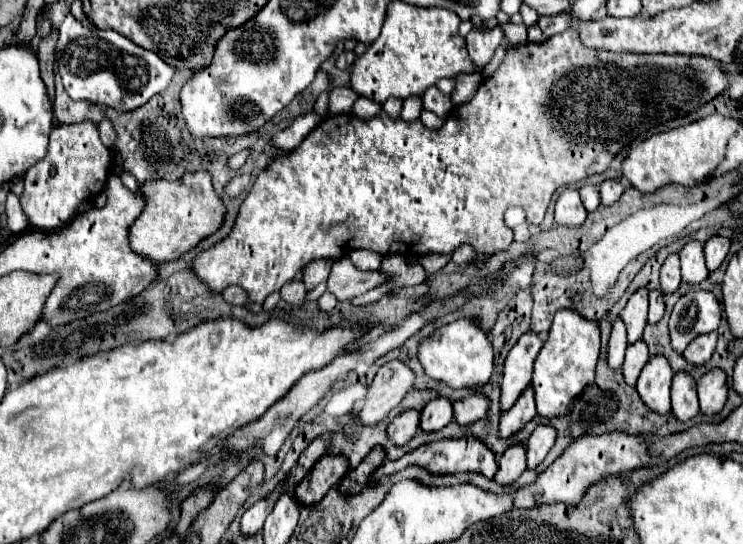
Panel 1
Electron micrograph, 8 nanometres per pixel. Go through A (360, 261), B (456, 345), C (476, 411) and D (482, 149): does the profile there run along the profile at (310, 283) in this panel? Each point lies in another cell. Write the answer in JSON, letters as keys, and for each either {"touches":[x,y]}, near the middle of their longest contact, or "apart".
{"A":"apart","B":"apart","C":"apart","D":{"touches":[315,260]}}

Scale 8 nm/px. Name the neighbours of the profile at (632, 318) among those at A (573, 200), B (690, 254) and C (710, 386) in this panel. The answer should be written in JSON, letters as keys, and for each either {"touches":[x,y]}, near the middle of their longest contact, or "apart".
{"A":"apart","B":"apart","C":"apart"}

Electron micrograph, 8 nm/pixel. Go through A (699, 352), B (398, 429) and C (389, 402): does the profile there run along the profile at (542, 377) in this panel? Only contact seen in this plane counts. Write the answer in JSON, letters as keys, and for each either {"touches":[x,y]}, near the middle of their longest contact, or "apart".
{"A":"apart","B":"apart","C":"apart"}

